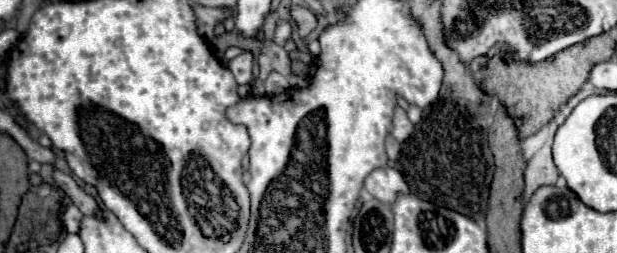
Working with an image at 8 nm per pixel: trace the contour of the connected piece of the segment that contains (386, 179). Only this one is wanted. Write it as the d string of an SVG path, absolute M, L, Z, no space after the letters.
M393 167L375 169L365 179L365 189L383 203L393 203L397 193L409 193L407 183L403 181L401 173Z

